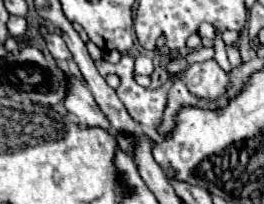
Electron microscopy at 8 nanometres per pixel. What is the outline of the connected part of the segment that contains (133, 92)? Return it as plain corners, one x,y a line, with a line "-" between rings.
124,54
118,64
110,64
106,60
96,62
96,68
100,74
116,74
120,78
120,86
116,90
118,98
130,112
130,116
150,128
158,128
162,122
162,114
166,108
166,88
142,88
134,80
134,58
130,54

